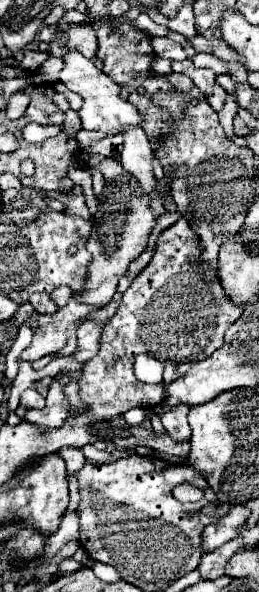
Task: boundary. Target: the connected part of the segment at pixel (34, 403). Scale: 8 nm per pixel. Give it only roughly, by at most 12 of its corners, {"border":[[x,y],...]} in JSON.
{"border":[[35,388],[21,396],[21,406],[43,408],[45,398]]}

